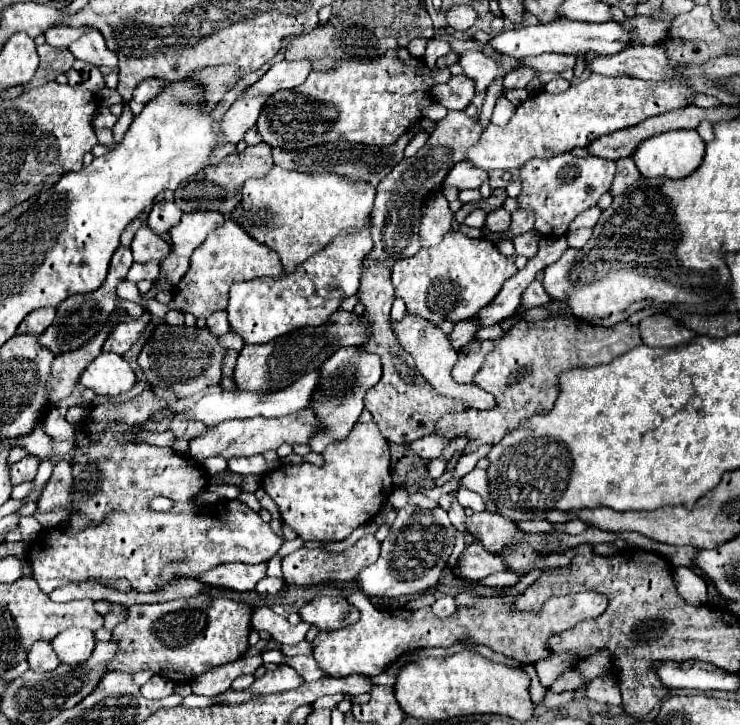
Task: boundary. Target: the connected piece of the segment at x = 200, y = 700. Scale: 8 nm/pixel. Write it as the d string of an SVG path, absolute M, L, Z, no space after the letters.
M190 694L189 696L183 699L183 702L181 705L187 708L192 708L192 707L205 708L205 707L214 705L214 703L215 703L214 698L209 698L205 700L204 696Z

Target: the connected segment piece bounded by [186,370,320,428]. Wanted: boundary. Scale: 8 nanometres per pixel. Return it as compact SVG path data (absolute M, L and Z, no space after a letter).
M312 370L306 372L302 378L298 378L298 382L290 384L286 390L278 390L272 394L250 394L250 392L226 392L226 390L216 390L216 392L208 392L204 398L200 398L194 406L190 406L186 410L186 414L194 420L204 422L208 428L216 426L224 420L232 420L232 418L254 418L254 416L266 416L266 418L274 418L274 416L286 416L286 414L296 414L304 408L310 406L312 402L312 394L318 388L320 382L320 370Z

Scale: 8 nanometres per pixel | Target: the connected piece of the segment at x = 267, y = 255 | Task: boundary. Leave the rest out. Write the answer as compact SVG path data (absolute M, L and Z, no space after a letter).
M226 220L224 226L216 228L208 234L208 238L194 250L190 258L190 268L184 274L184 278L174 288L174 298L168 304L160 304L158 300L147 300L140 294L137 285L128 280L122 281L117 286L117 296L127 299L150 310L154 318L164 318L170 310L178 310L184 314L194 314L196 318L208 318L210 314L218 310L226 310L228 306L228 292L234 282L246 282L246 280L260 280L260 278L282 278L282 262L280 256L256 242L248 232L244 232L234 220Z

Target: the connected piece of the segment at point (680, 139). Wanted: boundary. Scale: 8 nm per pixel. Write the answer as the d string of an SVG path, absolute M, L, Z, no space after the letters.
M672 130L672 132L652 136L652 138L648 138L648 142L642 142L632 158L634 158L640 174L646 178L680 180L680 178L690 176L702 164L704 152L706 152L706 144L698 136L696 130Z

